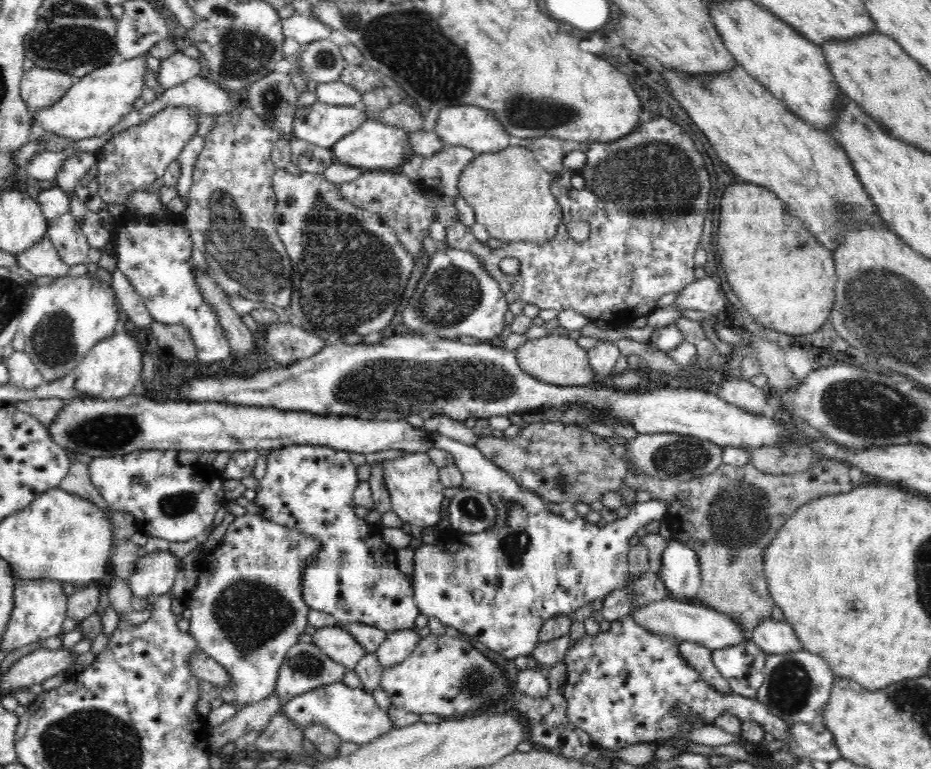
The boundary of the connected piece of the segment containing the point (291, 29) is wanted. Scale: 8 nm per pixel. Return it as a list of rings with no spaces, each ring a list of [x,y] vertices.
[[[294,13],[281,20],[285,38],[292,38],[299,44],[330,38],[333,31],[318,19]]]

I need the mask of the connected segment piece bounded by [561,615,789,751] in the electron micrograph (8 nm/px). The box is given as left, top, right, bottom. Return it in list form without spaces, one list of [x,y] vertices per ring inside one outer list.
[[[628,615],[612,623],[608,632],[599,632],[596,636],[589,636],[589,634],[586,633],[584,638],[580,638],[580,640],[578,640],[578,642],[574,642],[574,644],[570,644],[570,650],[566,652],[564,660],[561,660],[562,664],[566,666],[566,674],[568,675],[567,682],[564,685],[565,692],[563,695],[567,700],[567,715],[569,721],[574,724],[575,727],[586,731],[596,746],[610,749],[610,751],[618,751],[626,746],[637,743],[654,743],[658,739],[662,740],[662,738],[670,738],[671,743],[674,736],[678,736],[678,734],[682,734],[682,732],[690,732],[690,729],[686,729],[686,727],[684,727],[684,723],[682,723],[680,715],[676,715],[676,709],[674,709],[674,706],[683,706],[683,708],[685,708],[685,710],[689,710],[693,716],[697,716],[697,718],[699,718],[699,722],[702,722],[703,720],[701,726],[713,724],[714,720],[716,720],[720,714],[730,713],[732,716],[737,716],[744,722],[757,722],[765,730],[765,732],[770,732],[772,736],[775,736],[777,743],[781,743],[787,739],[787,736],[789,735],[789,724],[786,721],[782,720],[782,718],[778,718],[775,714],[772,714],[772,712],[768,710],[768,707],[762,704],[762,701],[759,701],[757,698],[746,698],[745,696],[736,693],[722,693],[716,691],[710,684],[707,684],[703,680],[702,676],[698,673],[698,670],[694,670],[694,667],[690,666],[689,663],[685,661],[686,659],[680,655],[680,643],[681,642],[674,639],[674,637],[670,636],[670,634],[650,633],[650,631],[644,629],[644,627],[638,626],[636,620],[632,619],[631,616]]]

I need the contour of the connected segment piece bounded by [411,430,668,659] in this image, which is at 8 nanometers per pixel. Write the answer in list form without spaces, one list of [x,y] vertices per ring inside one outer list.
[[[426,431],[432,441],[434,441],[434,446],[438,449],[446,450],[446,452],[454,456],[454,464],[460,469],[463,474],[463,484],[462,487],[474,488],[477,492],[486,492],[490,497],[491,502],[497,509],[497,520],[489,530],[476,534],[454,534],[447,536],[445,539],[440,539],[438,544],[425,544],[422,543],[418,548],[414,549],[414,573],[411,576],[412,588],[414,591],[413,599],[415,600],[416,606],[420,615],[432,616],[436,618],[440,623],[446,627],[454,627],[461,634],[466,634],[468,638],[476,638],[478,642],[481,642],[486,648],[498,653],[498,655],[503,655],[507,659],[515,659],[518,656],[531,655],[535,650],[535,647],[539,644],[539,634],[542,630],[544,622],[554,618],[558,615],[570,615],[576,612],[582,606],[592,602],[594,600],[602,600],[605,596],[608,596],[610,592],[624,586],[628,582],[629,574],[629,558],[628,553],[630,550],[630,538],[636,534],[637,530],[644,528],[646,524],[654,522],[654,520],[663,520],[666,515],[666,510],[668,510],[668,505],[664,501],[650,499],[645,502],[637,502],[634,506],[629,508],[628,515],[612,523],[608,523],[603,527],[598,527],[596,524],[591,524],[586,521],[586,519],[578,516],[574,520],[566,520],[552,514],[550,512],[550,506],[548,502],[542,500],[538,495],[532,491],[522,489],[516,479],[508,472],[503,471],[498,465],[494,464],[490,459],[486,458],[482,451],[478,449],[475,445],[468,446],[466,443],[454,440],[452,438],[446,438],[442,436],[439,432]]]

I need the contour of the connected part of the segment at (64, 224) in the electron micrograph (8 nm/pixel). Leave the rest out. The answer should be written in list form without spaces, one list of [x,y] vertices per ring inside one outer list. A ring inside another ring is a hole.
[[[66,214],[49,223],[47,235],[50,237],[62,262],[70,267],[85,264],[91,246],[81,229],[79,220]]]

